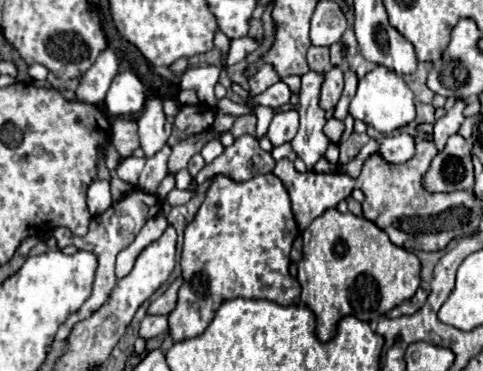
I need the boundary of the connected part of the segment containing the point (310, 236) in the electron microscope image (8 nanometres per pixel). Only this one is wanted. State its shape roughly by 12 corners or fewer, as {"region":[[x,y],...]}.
{"region":[[364,217],[302,231],[316,337],[414,297],[420,261]]}

